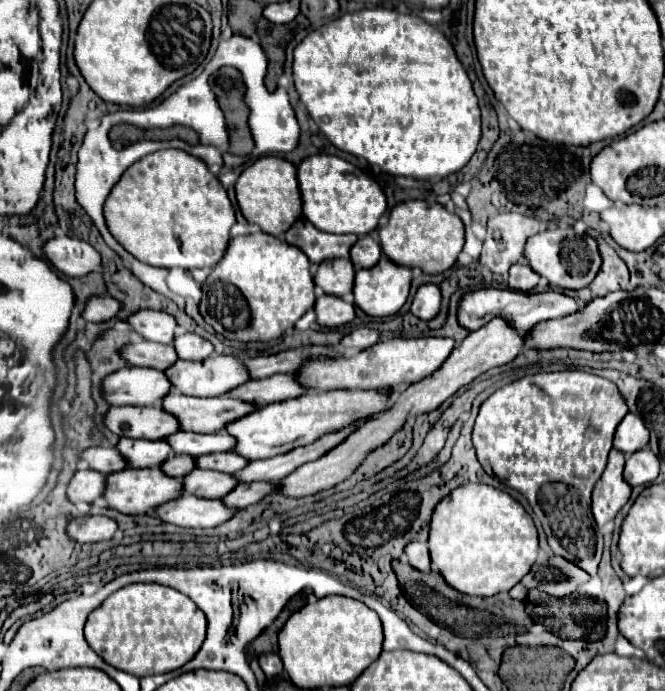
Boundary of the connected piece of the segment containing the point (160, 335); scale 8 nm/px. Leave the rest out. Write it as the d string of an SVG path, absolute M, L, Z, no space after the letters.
M144 308L140 312L134 312L128 316L128 324L134 332L138 332L144 340L160 342L160 344L172 344L176 320L168 316L166 312Z

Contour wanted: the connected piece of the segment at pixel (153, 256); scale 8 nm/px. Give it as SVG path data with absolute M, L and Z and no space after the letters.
M160 150L144 156L124 176L116 182L108 200L104 204L104 218L108 230L132 256L144 260L144 264L164 266L164 268L212 268L224 254L230 238L230 228L236 222L232 204L226 190L218 178L208 172L206 164L200 164L194 156L188 156L184 150Z

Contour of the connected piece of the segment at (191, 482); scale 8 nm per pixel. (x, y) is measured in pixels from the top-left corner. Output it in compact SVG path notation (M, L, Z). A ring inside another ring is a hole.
M198 470L190 472L182 480L182 492L194 494L200 498L208 500L218 500L220 496L226 496L238 482L232 476L224 476L220 472L208 472L208 470Z

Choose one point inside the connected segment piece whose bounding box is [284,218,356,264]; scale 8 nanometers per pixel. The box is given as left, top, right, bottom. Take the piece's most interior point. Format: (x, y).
(318, 246)

